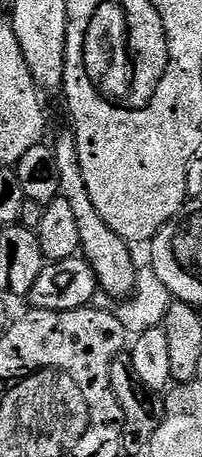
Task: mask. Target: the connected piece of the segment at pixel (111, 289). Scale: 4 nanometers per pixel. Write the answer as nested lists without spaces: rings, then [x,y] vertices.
[[[74,133],[59,134],[53,141],[53,149],[57,156],[57,172],[61,172],[60,195],[69,200],[72,211],[77,219],[77,229],[81,235],[79,249],[82,257],[93,268],[99,281],[100,291],[116,300],[127,300],[136,293],[140,269],[135,266],[133,256],[130,255],[130,245],[105,220],[101,220],[101,212],[93,200],[89,200],[89,188],[85,188],[85,175],[81,173],[81,164],[77,156],[77,140]]]

